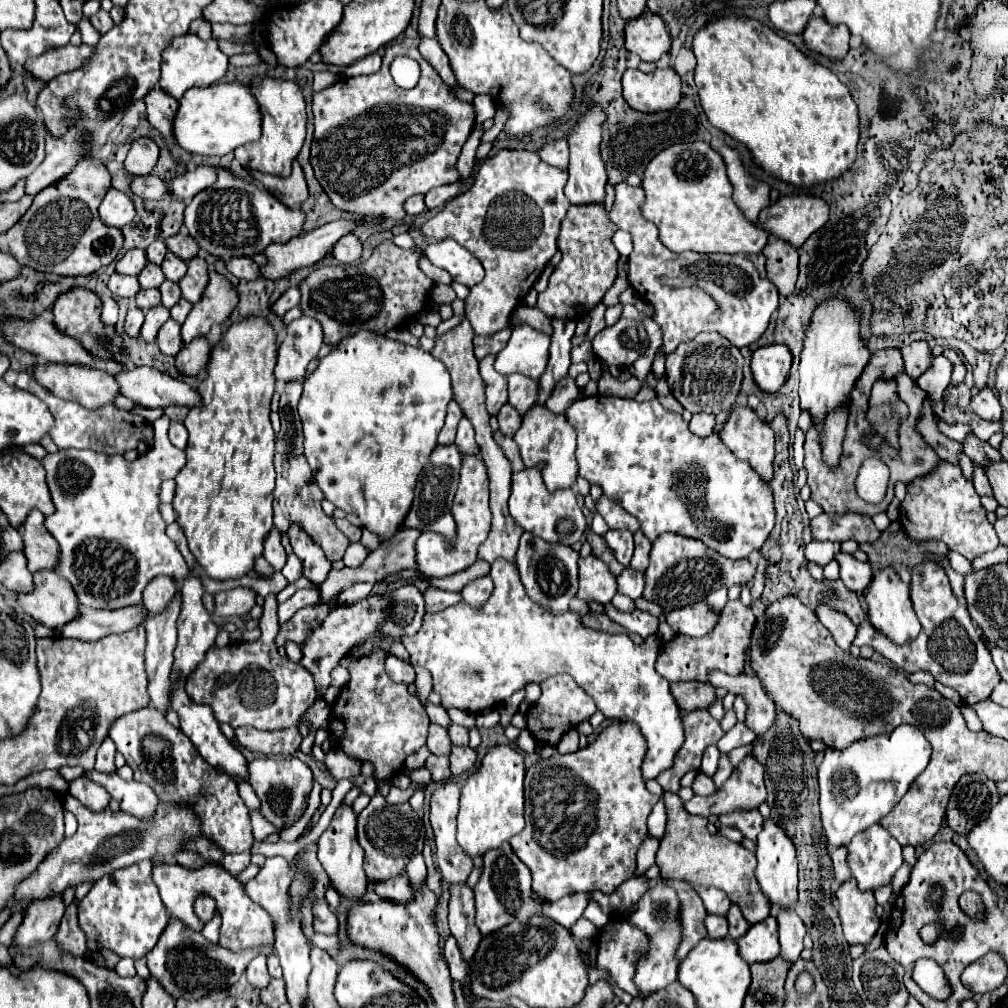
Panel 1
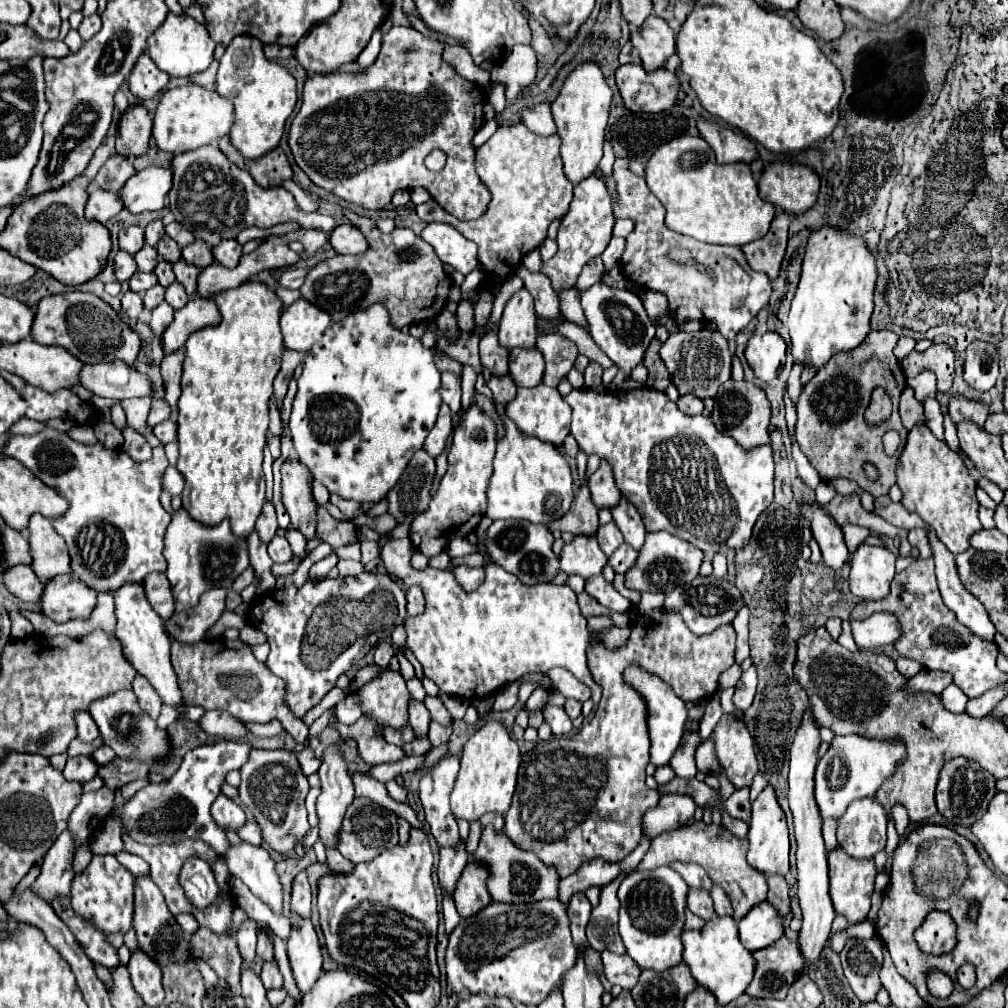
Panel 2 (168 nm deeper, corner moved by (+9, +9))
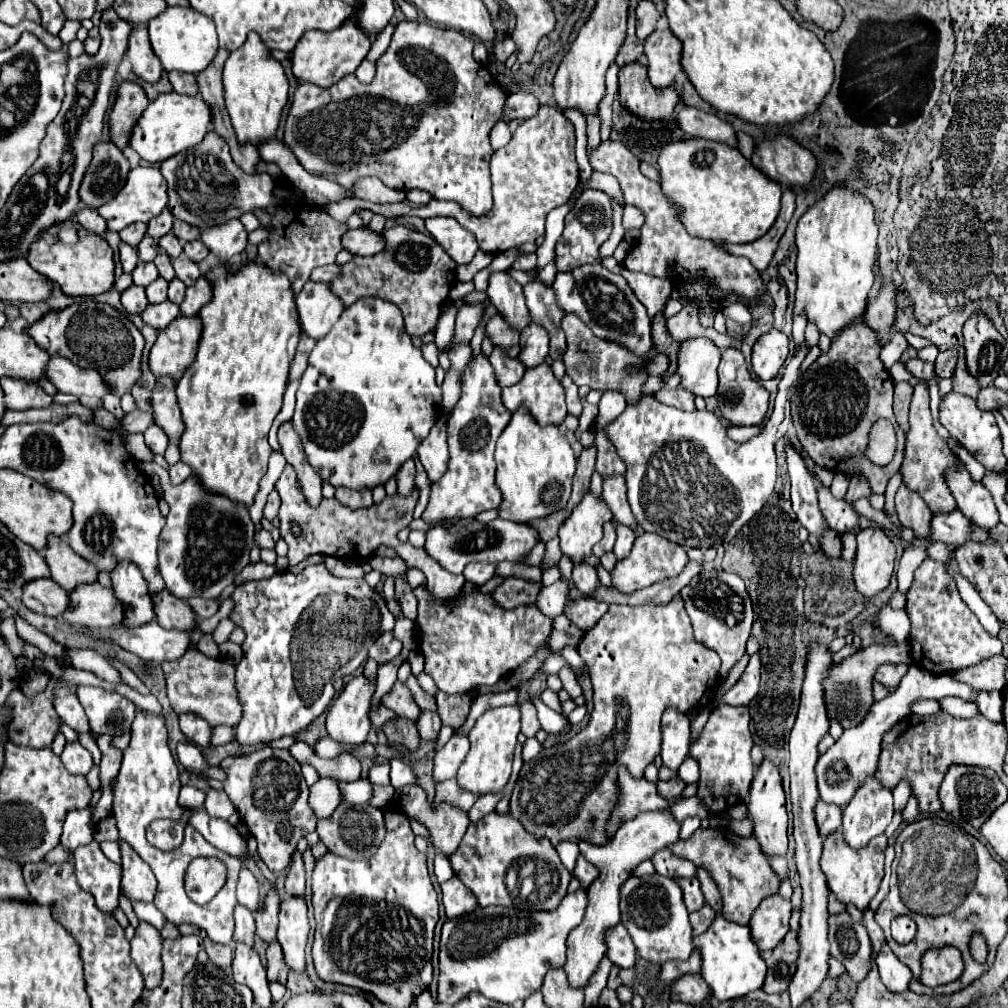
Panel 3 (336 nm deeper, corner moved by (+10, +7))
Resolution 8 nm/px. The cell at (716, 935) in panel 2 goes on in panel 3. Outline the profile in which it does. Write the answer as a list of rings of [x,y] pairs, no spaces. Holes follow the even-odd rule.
[[[717,915],[711,927],[703,935],[695,937],[693,941],[695,941],[695,947],[701,951],[701,959],[703,959],[701,975],[711,987],[711,993],[715,999],[727,1001],[727,999],[743,997],[749,991],[761,989],[765,981],[767,965],[759,955],[757,945],[753,945],[749,925],[737,925],[727,921],[723,915]]]

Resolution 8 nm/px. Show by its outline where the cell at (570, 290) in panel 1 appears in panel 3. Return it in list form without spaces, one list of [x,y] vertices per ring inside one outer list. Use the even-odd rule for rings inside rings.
[[[585,189],[575,207],[565,217],[565,231],[555,247],[555,263],[559,271],[571,271],[583,263],[595,263],[599,259],[599,247],[607,241],[613,229],[613,207],[609,195],[597,189]]]

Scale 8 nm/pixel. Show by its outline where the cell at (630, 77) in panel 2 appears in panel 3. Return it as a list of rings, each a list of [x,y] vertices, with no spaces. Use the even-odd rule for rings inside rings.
[[[629,63],[619,69],[619,99],[625,109],[647,121],[669,117],[679,103],[673,87],[655,89],[649,83],[647,67],[641,63]]]

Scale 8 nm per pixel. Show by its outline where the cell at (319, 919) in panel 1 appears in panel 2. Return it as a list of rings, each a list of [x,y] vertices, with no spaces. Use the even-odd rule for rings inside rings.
[[[302,871],[296,875],[294,887],[292,887],[292,911],[304,919],[310,919],[312,917],[310,907],[312,907],[312,891],[308,883],[308,875],[306,871]]]

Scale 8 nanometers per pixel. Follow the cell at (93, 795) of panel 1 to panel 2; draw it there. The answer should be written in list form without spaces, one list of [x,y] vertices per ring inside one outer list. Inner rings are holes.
[[[80,755],[80,757],[70,757],[68,763],[66,763],[66,767],[64,767],[64,771],[66,771],[64,777],[68,781],[86,783],[86,781],[92,781],[96,777],[98,767],[96,767],[96,763],[90,757],[82,757]]]

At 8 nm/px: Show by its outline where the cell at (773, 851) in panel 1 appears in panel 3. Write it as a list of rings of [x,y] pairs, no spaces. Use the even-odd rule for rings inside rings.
[[[763,759],[761,765],[755,771],[755,777],[751,781],[749,789],[749,801],[747,801],[749,815],[755,823],[755,839],[759,841],[763,853],[767,855],[785,855],[787,851],[787,811],[785,811],[785,791],[781,785],[779,769],[769,761]]]

